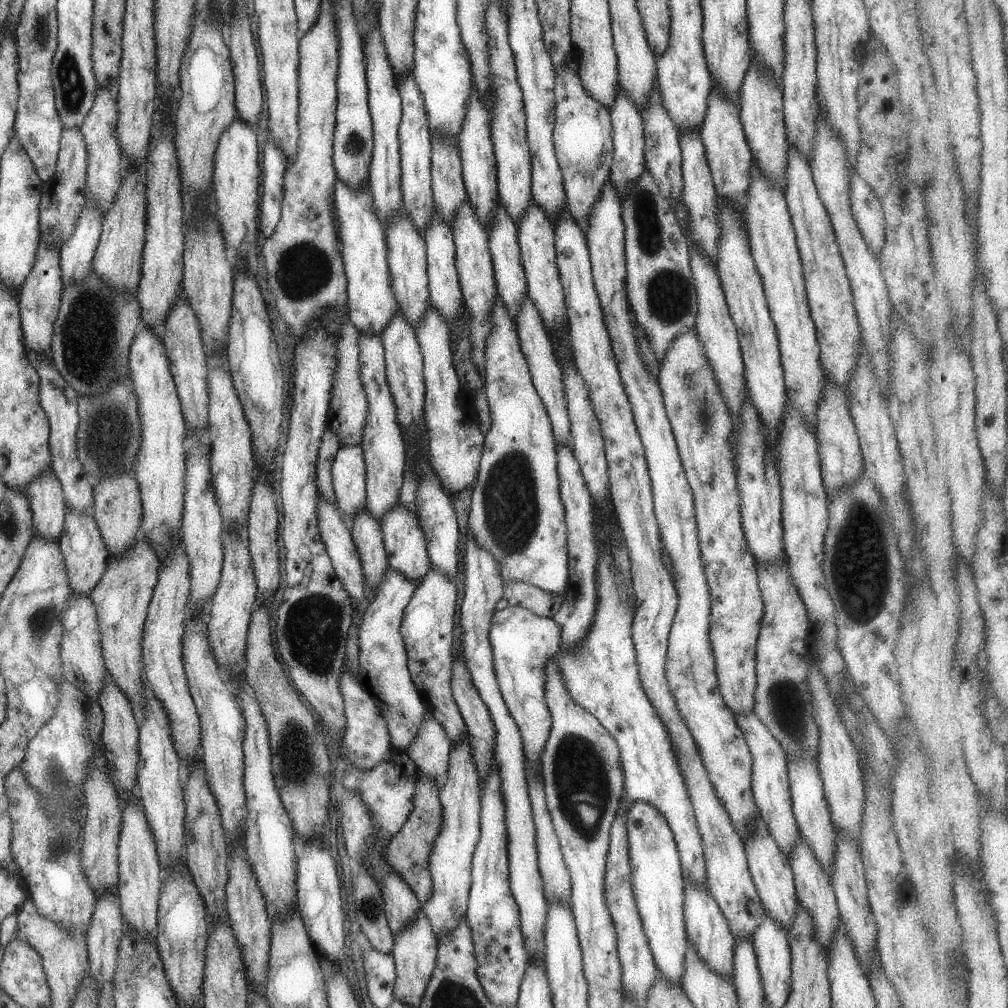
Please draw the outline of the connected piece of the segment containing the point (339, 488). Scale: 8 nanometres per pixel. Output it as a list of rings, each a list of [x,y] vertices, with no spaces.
[[[341,445],[330,468],[337,506],[349,517],[365,510],[365,464],[360,445]]]

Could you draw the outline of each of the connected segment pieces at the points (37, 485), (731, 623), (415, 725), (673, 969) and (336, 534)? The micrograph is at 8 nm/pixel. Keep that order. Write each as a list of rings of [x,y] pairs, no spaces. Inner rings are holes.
[[[51,469],[27,487],[25,496],[28,497],[30,511],[33,513],[34,536],[42,536],[58,544],[66,508],[61,484]]]
[[[694,328],[687,332],[679,332],[663,360],[658,366],[656,380],[665,406],[675,444],[679,453],[681,466],[685,471],[687,482],[693,493],[693,506],[697,523],[697,540],[699,540],[699,556],[703,561],[703,574],[707,580],[711,606],[709,606],[709,644],[715,663],[715,676],[719,685],[719,694],[725,706],[734,716],[745,716],[745,712],[754,712],[755,676],[755,644],[759,630],[764,604],[759,592],[755,558],[747,550],[747,542],[743,538],[741,526],[739,495],[736,483],[736,466],[734,463],[729,434],[733,428],[733,420],[723,404],[723,396],[719,392],[719,384],[715,384],[715,376],[711,376],[711,368],[703,356],[703,346],[695,336]]]
[[[387,567],[381,584],[374,590],[373,600],[363,613],[357,628],[359,672],[356,680],[366,689],[383,712],[391,746],[404,751],[415,738],[425,709],[407,670],[407,656],[399,632],[403,609],[411,598],[414,582]]]
[[[634,802],[625,819],[627,858],[631,868],[631,894],[641,920],[643,934],[658,972],[667,984],[681,988],[685,958],[685,927],[683,918],[683,879],[675,839],[667,822],[651,804]]]
[[[321,496],[317,500],[316,519],[320,539],[333,565],[333,574],[353,600],[363,598],[368,592],[349,528],[339,518],[334,504]]]

